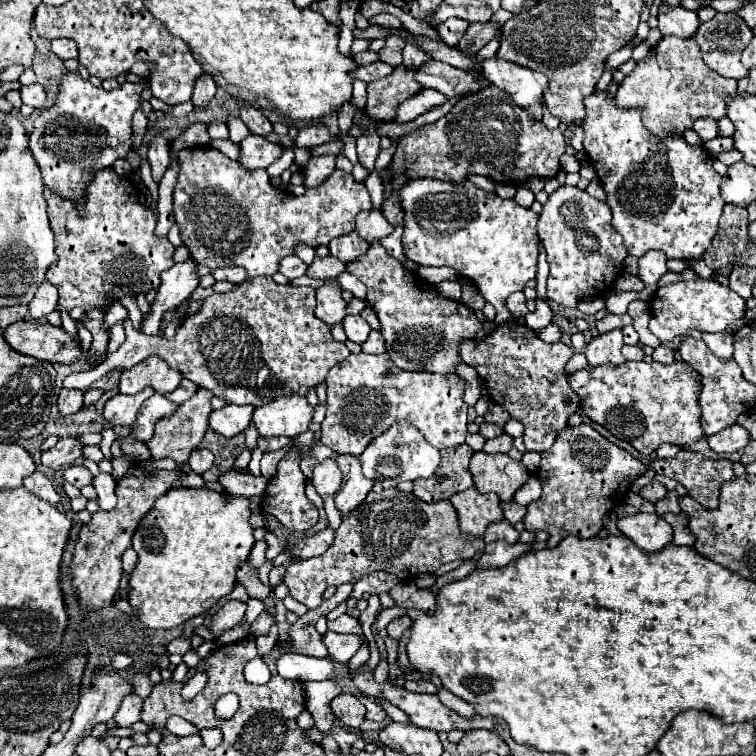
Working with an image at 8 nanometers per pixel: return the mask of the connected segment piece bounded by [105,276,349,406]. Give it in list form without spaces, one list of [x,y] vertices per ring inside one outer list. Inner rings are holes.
[[[271,276],[251,278],[251,280],[245,280],[243,284],[237,284],[231,292],[214,293],[212,296],[206,298],[202,308],[196,314],[193,314],[193,316],[189,316],[189,318],[177,328],[177,334],[175,334],[173,340],[165,340],[165,338],[160,338],[159,336],[145,335],[136,331],[128,318],[125,319],[124,329],[126,340],[121,346],[119,346],[117,352],[113,352],[113,354],[107,356],[105,366],[107,366],[107,372],[113,370],[113,368],[125,368],[125,370],[127,370],[127,368],[139,364],[141,360],[145,360],[147,356],[155,354],[155,356],[163,358],[171,368],[179,370],[185,378],[189,378],[191,382],[195,382],[197,386],[207,388],[209,392],[213,392],[213,394],[215,394],[217,398],[221,398],[225,404],[251,404],[251,406],[261,406],[261,404],[265,404],[265,402],[269,402],[269,400],[275,400],[275,398],[279,398],[279,396],[287,396],[287,394],[305,394],[305,396],[307,396],[317,384],[321,384],[321,382],[325,380],[327,372],[329,372],[335,364],[343,362],[343,360],[349,356],[347,346],[345,346],[343,342],[333,340],[333,336],[331,336],[331,332],[329,332],[329,326],[327,326],[325,322],[319,322],[319,318],[315,318],[315,304],[317,304],[317,302],[315,302],[315,290],[313,290],[313,288],[295,288],[295,286],[291,286],[291,284],[281,286],[281,284],[277,284]],[[269,378],[273,378],[273,382],[271,382],[271,388],[269,388],[267,396],[263,396],[263,394],[261,394],[261,388],[263,388],[263,384],[265,384]]]

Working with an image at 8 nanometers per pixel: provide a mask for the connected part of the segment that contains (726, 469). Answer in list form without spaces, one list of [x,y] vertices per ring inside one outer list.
[[[681,448],[673,458],[655,458],[651,462],[651,468],[655,470],[655,474],[667,476],[677,480],[679,484],[685,486],[687,494],[691,498],[695,498],[701,506],[705,508],[715,508],[719,506],[719,492],[721,492],[721,484],[727,482],[733,476],[733,462],[729,458],[719,458],[719,460],[711,460],[707,456],[703,456],[701,452],[693,452],[693,450],[685,450]]]

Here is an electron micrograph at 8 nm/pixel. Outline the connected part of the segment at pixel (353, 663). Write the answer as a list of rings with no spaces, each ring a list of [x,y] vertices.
[[[369,644],[367,646],[363,646],[363,648],[359,648],[357,650],[357,654],[349,660],[349,670],[353,670],[353,668],[359,668],[361,664],[365,664],[369,660]]]

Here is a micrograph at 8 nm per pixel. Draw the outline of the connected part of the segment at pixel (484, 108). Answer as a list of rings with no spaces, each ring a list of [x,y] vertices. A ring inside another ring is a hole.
[[[489,84],[477,94],[459,100],[447,116],[401,138],[389,164],[391,196],[385,198],[381,212],[393,226],[403,226],[405,214],[399,202],[399,190],[415,178],[465,182],[471,174],[481,174],[499,184],[519,186],[533,176],[553,178],[561,170],[559,158],[563,152],[565,138],[559,130],[551,132],[543,122],[531,120],[507,94]]]

